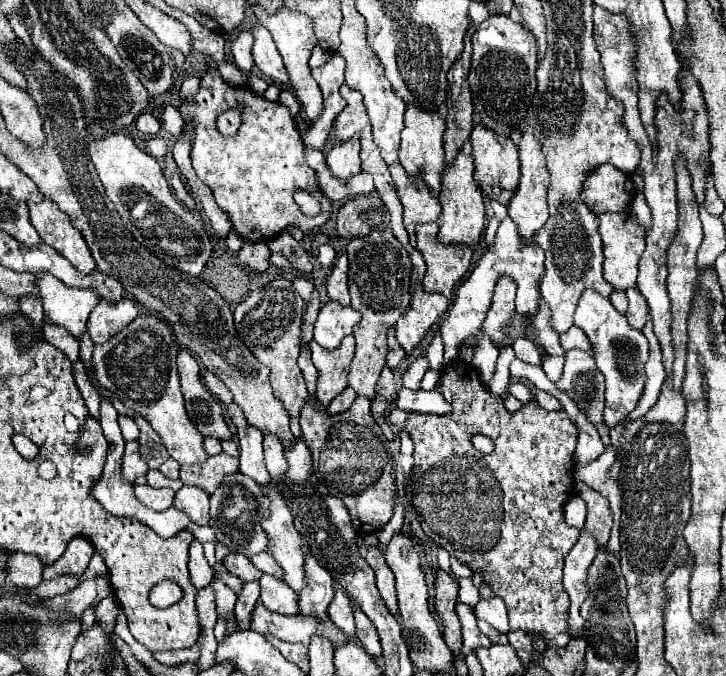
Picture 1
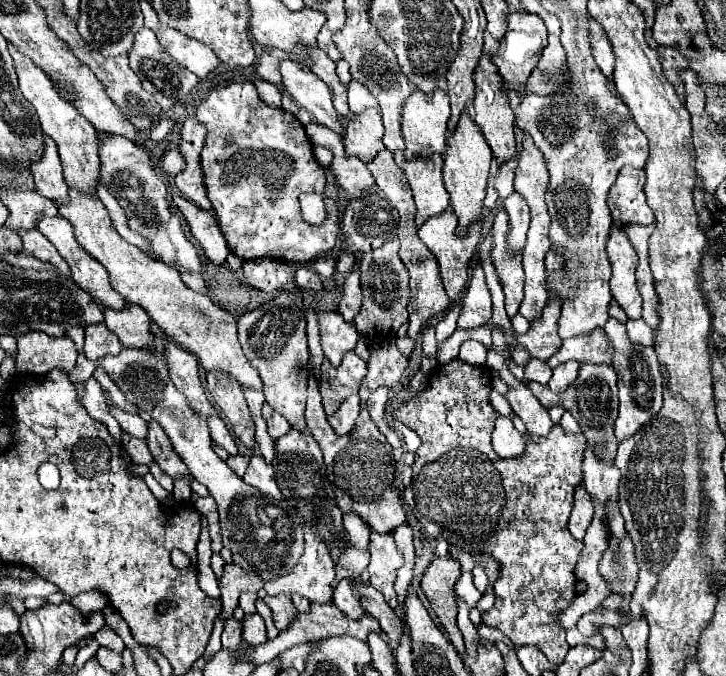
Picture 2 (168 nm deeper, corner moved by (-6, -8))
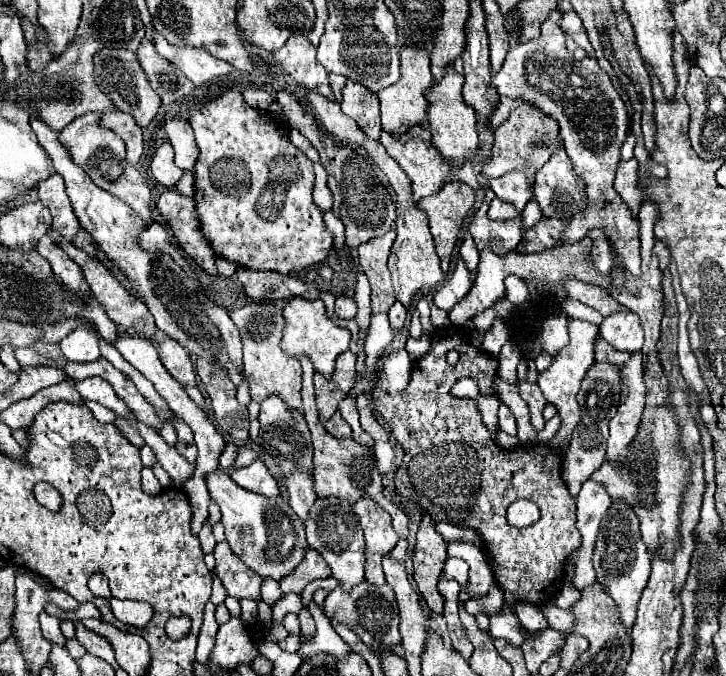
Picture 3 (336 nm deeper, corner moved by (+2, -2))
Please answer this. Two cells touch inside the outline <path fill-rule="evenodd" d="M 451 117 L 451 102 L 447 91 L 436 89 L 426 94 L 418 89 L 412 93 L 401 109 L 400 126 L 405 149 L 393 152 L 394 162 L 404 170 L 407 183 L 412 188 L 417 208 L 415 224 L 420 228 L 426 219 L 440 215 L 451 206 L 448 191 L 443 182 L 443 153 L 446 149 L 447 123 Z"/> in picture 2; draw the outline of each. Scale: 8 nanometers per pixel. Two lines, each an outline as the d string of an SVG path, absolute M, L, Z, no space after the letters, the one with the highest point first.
M418 89L412 93L401 109L400 126L404 138L405 149L403 152L407 160L412 158L443 154L446 149L447 123L451 117L451 102L447 91L436 89L431 94L426 94Z
M403 150L393 152L394 162L404 170L407 183L412 188L417 208L415 224L420 228L426 219L440 215L451 206L443 182L443 154L407 160Z

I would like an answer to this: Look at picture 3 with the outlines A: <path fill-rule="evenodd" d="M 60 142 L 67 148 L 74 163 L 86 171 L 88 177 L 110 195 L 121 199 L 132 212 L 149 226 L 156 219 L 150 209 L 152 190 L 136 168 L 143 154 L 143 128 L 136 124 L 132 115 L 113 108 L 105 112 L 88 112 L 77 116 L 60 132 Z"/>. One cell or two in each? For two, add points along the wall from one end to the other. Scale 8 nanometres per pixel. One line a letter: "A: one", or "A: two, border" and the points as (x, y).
A: two, border (101, 112), (100, 122), (113, 130), (121, 138), (125, 147), (124, 157), (135, 166)

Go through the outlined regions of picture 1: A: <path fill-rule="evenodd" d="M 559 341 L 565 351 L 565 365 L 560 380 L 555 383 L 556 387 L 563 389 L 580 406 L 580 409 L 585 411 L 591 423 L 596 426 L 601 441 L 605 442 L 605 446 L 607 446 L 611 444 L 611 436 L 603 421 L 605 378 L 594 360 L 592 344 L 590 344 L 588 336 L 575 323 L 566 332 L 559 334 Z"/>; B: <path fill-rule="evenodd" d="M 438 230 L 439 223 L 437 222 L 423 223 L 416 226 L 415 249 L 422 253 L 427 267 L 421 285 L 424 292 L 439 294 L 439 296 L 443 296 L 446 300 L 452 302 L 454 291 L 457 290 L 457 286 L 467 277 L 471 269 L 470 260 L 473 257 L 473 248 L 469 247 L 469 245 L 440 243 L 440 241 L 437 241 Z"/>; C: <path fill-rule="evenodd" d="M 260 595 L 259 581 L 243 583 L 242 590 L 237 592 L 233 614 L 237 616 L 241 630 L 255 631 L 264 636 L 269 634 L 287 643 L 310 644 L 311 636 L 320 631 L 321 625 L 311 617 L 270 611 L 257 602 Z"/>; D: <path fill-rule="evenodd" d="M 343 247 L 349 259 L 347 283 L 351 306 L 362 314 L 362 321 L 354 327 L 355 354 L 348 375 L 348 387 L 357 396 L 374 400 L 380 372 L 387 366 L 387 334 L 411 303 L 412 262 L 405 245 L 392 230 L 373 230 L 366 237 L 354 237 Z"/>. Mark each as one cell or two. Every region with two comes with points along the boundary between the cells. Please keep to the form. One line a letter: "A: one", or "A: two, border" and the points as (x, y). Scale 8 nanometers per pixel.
A: two, border (565, 352), (569, 349), (580, 349), (592, 354)
B: one
C: two, border (257, 602), (250, 611), (249, 619), (246, 622), (247, 629)
D: one

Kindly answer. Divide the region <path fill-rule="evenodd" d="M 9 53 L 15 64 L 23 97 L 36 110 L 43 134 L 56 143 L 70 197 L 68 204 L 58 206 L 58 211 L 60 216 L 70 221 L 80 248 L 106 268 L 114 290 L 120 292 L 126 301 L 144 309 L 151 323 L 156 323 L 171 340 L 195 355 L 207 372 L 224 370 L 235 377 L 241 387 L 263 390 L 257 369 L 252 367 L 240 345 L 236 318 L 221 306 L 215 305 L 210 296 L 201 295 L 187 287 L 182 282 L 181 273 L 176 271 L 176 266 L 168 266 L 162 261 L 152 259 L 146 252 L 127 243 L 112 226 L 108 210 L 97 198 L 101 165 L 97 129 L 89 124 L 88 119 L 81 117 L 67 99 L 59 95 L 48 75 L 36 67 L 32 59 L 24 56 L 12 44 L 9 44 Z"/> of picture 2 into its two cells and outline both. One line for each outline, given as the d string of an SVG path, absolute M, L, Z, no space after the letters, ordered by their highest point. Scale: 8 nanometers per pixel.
M9 44L9 53L15 64L19 89L23 97L36 110L43 134L51 137L56 143L61 168L63 168L64 182L66 182L69 189L83 193L84 196L97 197L100 184L99 168L101 165L98 157L97 129L89 124L88 119L81 117L80 113L67 102L67 99L59 95L58 89L55 88L48 75L42 69L36 67L32 59L24 56L12 44Z
M69 189L69 197L68 204L58 206L59 214L65 217L67 221L70 221L74 229L75 239L80 244L80 248L98 260L106 268L110 284L114 290L120 292L120 295L126 301L133 305L139 305L139 307L144 309L151 323L156 323L171 340L182 346L183 349L187 349L189 353L195 355L199 364L207 372L211 370L224 370L231 377L235 377L241 387L251 387L251 389L258 391L263 390L263 383L260 380L257 369L252 367L252 364L248 361L246 355L244 355L239 342L237 321L231 313L228 313L221 306L215 305L210 296L201 295L191 287L187 287L182 282L181 273L176 271L176 266L168 266L162 263L162 261L154 260L149 255L146 255L146 252L142 252L138 247L127 243L112 226L108 210L99 198L84 196L83 193L78 193L72 189Z

